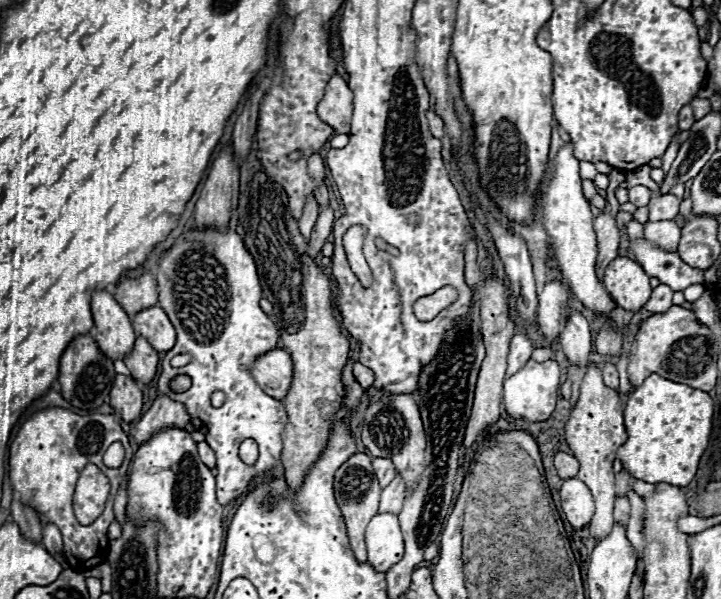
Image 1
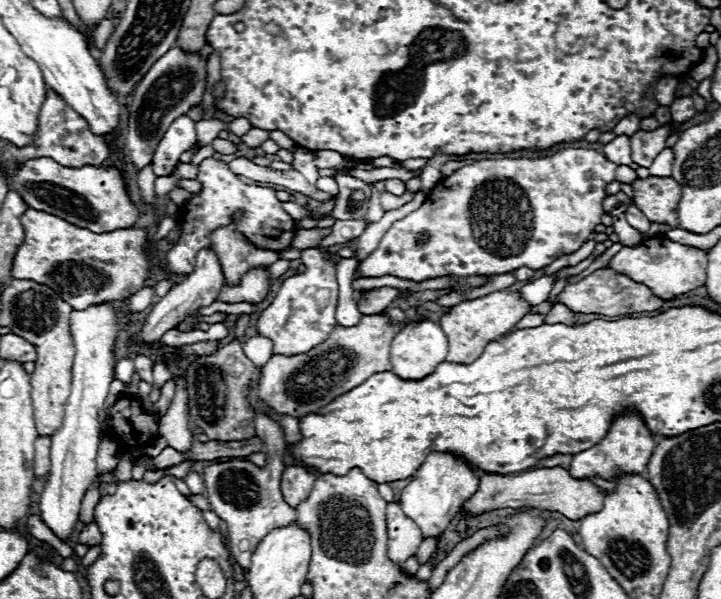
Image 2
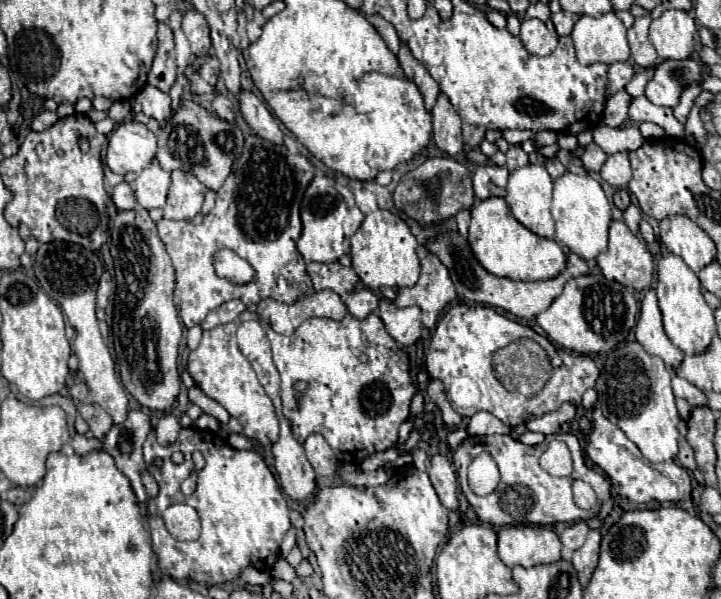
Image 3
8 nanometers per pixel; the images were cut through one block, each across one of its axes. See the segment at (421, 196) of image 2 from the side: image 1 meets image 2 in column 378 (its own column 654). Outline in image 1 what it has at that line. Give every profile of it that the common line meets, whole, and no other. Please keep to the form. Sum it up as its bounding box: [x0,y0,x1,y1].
[644,220,676,250]

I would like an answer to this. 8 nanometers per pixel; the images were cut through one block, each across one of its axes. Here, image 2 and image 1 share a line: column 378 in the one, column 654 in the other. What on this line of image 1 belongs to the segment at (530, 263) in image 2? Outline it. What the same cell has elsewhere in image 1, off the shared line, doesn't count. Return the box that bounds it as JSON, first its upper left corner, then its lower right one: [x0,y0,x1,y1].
[630,238,704,292]

